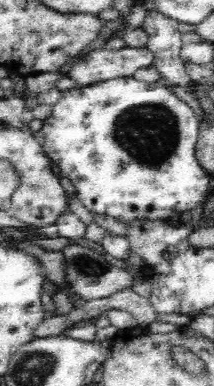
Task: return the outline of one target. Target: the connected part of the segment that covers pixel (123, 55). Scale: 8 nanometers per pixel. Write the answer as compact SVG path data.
M88 43L80 52L70 58L70 62L68 60L70 68L66 70L66 74L63 74L62 78L66 78L78 89L94 87L113 79L134 77L137 70L152 65L154 57L154 53L146 47L124 44L123 47L110 49L106 45L90 46Z

